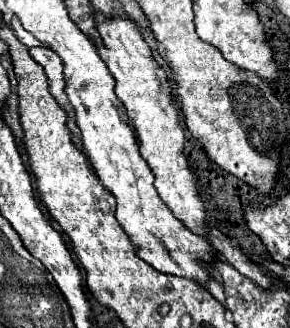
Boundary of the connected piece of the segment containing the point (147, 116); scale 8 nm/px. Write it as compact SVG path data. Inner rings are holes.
M115 17L105 19L105 23L97 25L101 35L101 45L97 47L99 57L109 67L111 75L115 75L115 93L121 99L121 103L127 109L129 125L135 131L135 137L139 141L139 149L143 159L149 163L151 171L155 173L155 189L163 203L171 207L173 215L197 235L205 237L213 249L227 259L229 265L233 265L243 277L249 277L253 283L257 283L261 289L271 289L273 279L255 265L239 247L231 243L231 237L225 233L211 233L207 227L207 209L205 201L201 201L199 195L199 175L189 167L189 161L183 153L185 147L185 131L179 121L181 109L173 101L173 83L167 75L167 71L153 59L153 53L141 33L131 25L127 17ZM207 227L207 229L205 229Z

